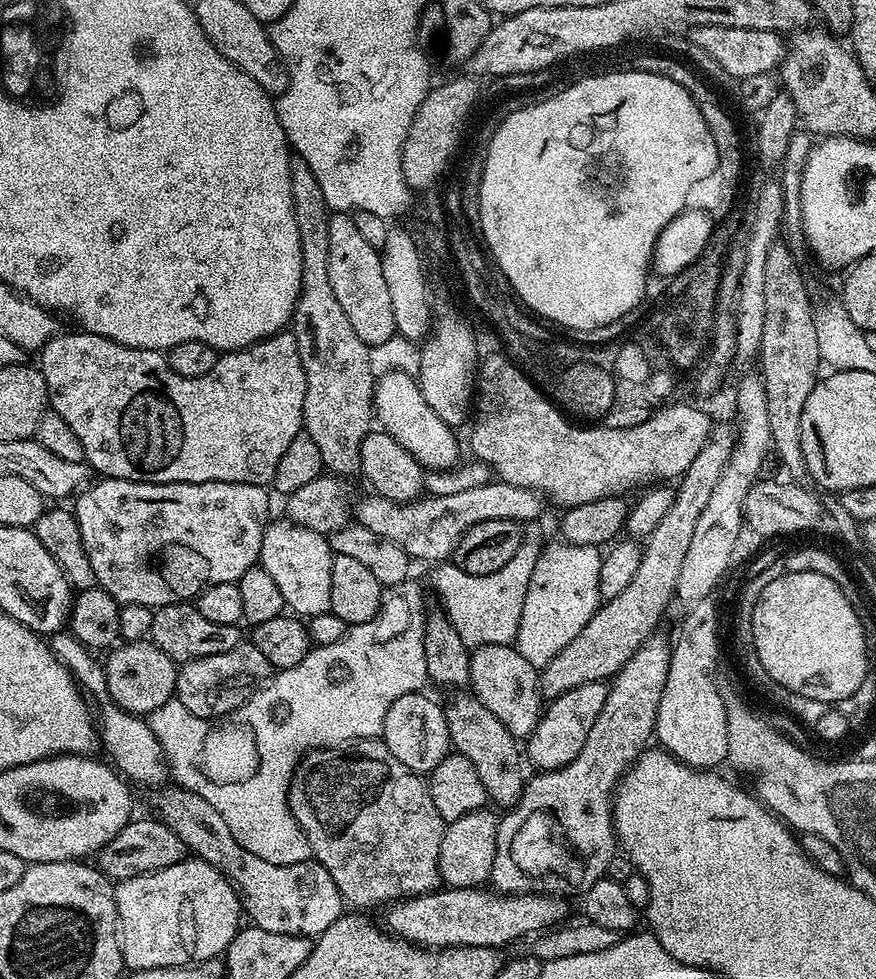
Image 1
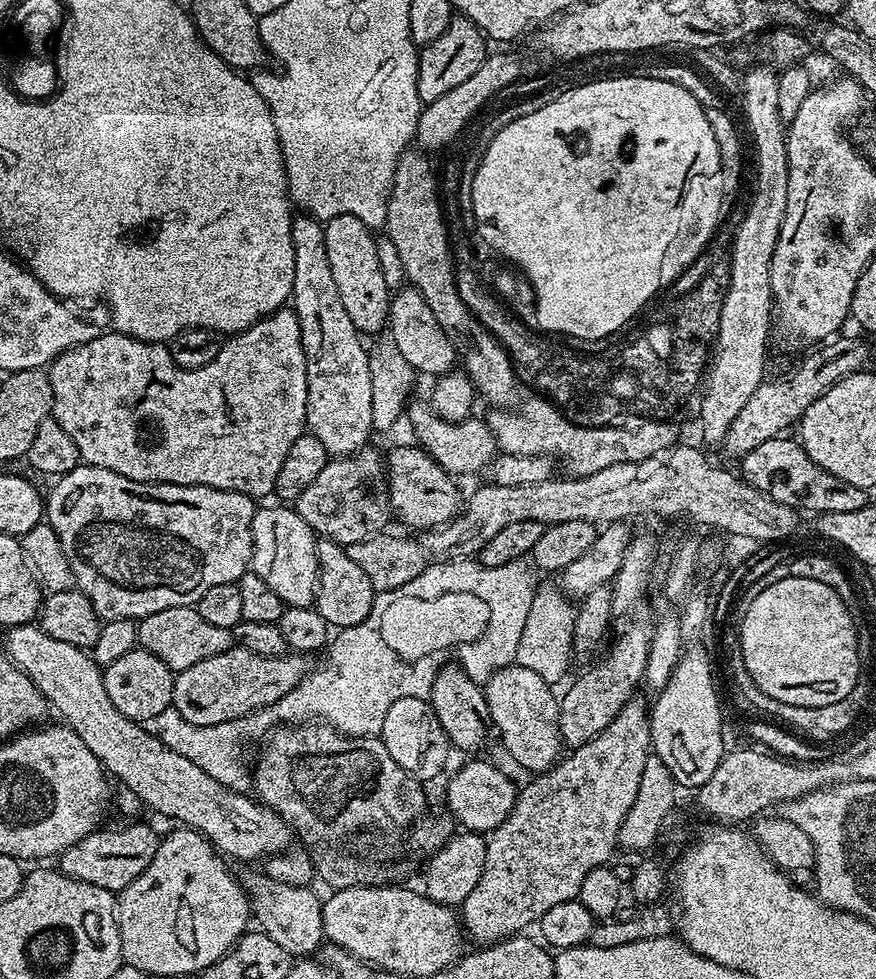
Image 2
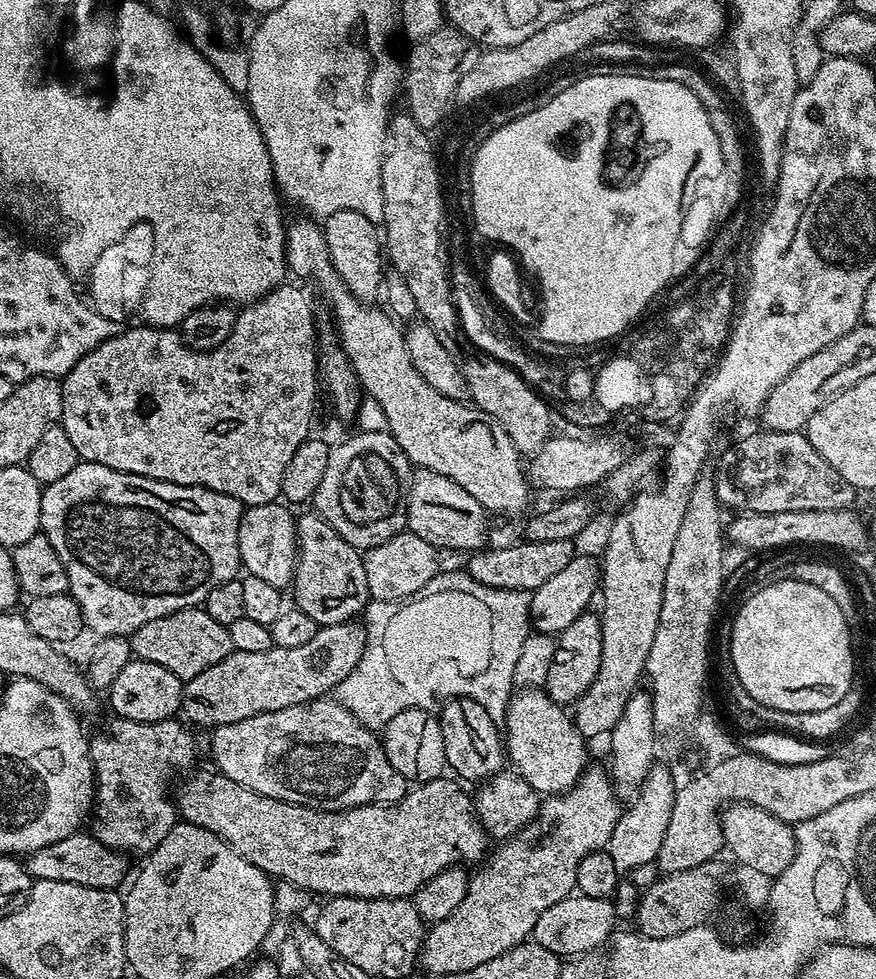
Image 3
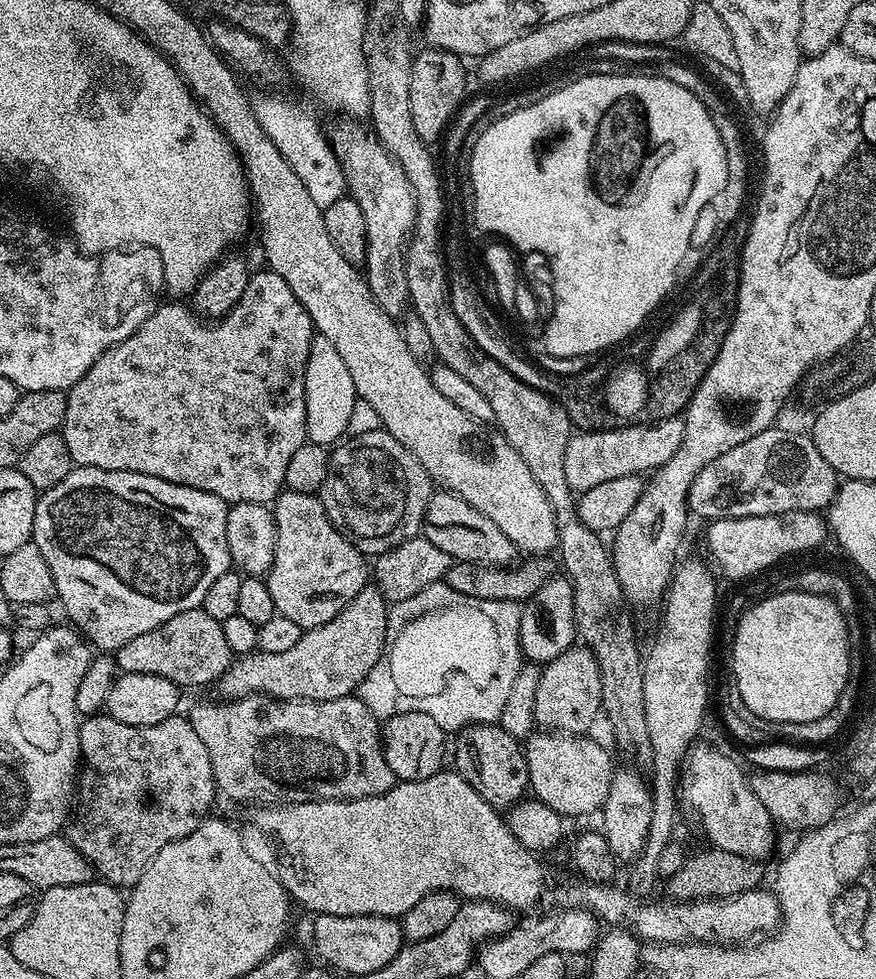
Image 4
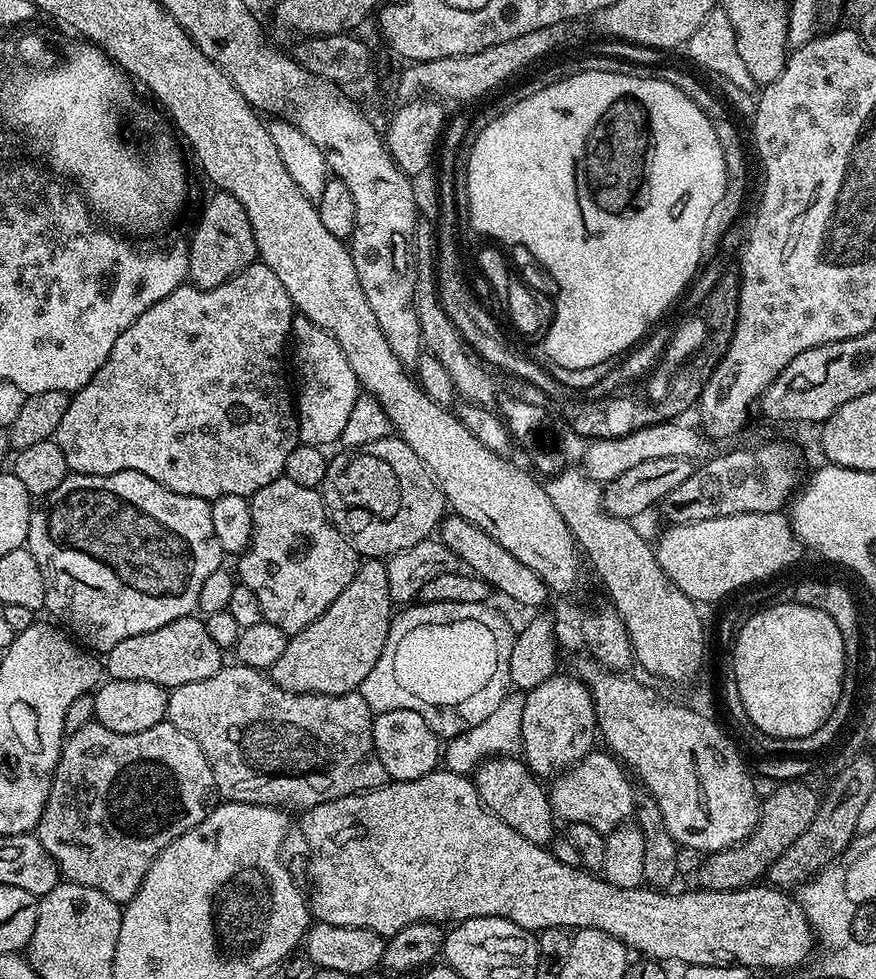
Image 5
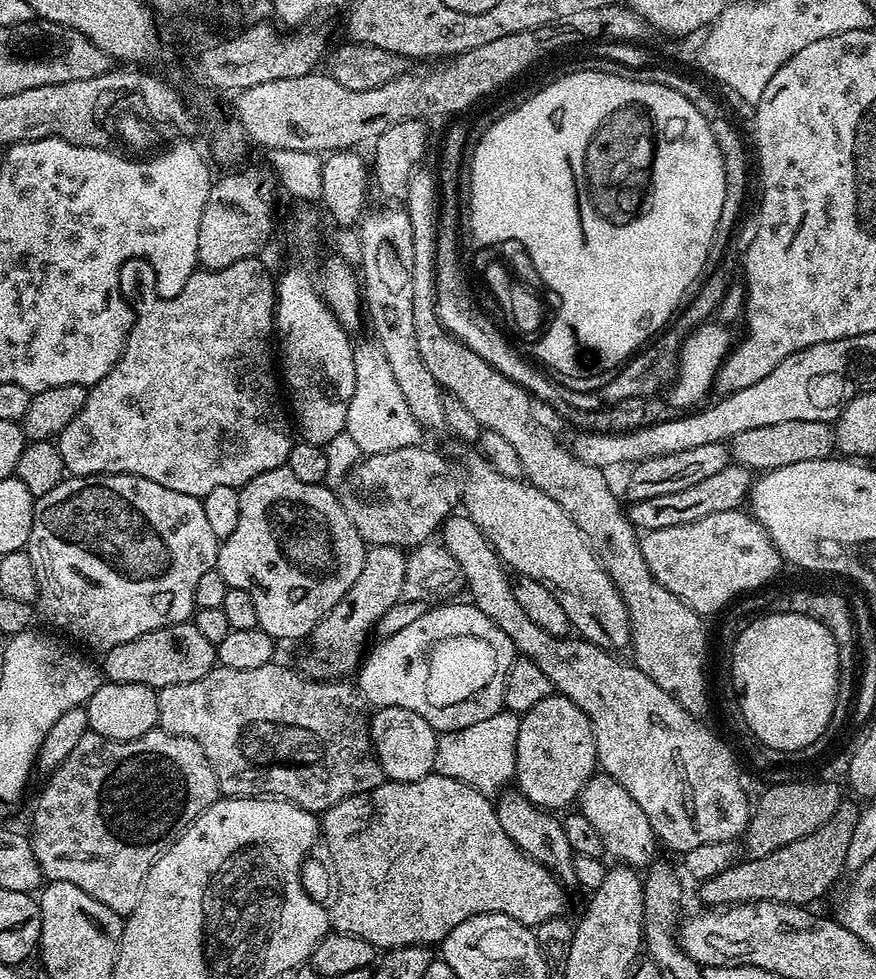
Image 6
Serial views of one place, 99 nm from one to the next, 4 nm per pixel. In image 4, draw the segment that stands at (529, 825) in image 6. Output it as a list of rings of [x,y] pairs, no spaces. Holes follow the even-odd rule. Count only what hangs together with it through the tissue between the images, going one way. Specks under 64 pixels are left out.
[[[499,723],[469,724],[455,740],[455,771],[466,778],[474,790],[478,790],[478,794],[491,808],[507,810],[525,799],[529,791],[528,767],[521,741],[517,737],[510,735]]]

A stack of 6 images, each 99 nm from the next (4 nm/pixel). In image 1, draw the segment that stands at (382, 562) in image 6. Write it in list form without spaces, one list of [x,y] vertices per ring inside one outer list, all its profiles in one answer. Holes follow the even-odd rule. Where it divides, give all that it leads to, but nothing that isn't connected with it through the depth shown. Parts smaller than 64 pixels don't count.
[[[241,642],[226,654],[210,654],[210,658],[198,658],[176,669],[175,699],[203,720],[215,721],[229,716],[234,709],[241,708],[260,688],[268,683],[274,669],[266,657],[250,642]]]

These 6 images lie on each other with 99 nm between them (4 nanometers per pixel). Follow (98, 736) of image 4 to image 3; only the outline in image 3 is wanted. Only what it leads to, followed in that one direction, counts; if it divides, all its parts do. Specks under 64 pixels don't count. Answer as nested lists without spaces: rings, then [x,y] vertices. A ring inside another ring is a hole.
[[[112,718],[105,732],[89,739],[88,756],[96,777],[90,832],[102,846],[125,854],[147,854],[170,834],[178,813],[170,788],[168,792],[168,775],[175,768],[190,767],[196,756],[196,744],[187,730],[176,718],[162,722]]]

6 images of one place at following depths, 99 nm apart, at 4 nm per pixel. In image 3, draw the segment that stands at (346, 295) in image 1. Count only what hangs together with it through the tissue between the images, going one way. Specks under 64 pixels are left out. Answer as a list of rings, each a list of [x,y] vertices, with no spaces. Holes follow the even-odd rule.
[[[338,210],[338,214],[330,214],[322,221],[322,231],[324,241],[330,254],[332,268],[342,278],[342,282],[354,294],[354,298],[365,302],[372,302],[381,295],[382,285],[384,282],[384,273],[386,271],[386,256],[382,251],[382,232],[377,224],[370,222],[366,214],[358,214],[358,210]]]

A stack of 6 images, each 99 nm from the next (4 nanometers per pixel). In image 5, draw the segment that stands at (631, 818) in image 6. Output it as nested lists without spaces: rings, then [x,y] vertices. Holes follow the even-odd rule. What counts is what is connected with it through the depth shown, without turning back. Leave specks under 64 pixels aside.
[[[593,750],[551,781],[552,811],[568,824],[585,824],[594,826],[594,830],[599,832],[610,833],[621,827],[633,815],[634,784],[631,783],[633,784],[633,781],[629,773],[617,757],[604,750]]]

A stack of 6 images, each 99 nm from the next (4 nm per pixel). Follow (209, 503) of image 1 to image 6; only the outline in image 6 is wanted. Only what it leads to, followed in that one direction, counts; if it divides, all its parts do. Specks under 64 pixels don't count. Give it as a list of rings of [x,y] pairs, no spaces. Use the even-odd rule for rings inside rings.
[[[123,474],[69,475],[61,484],[54,486],[54,490],[50,490],[50,494],[35,497],[32,509],[34,510],[34,518],[32,519],[32,529],[26,551],[34,562],[34,570],[40,587],[39,615],[41,612],[58,631],[73,636],[78,643],[85,644],[88,648],[97,648],[97,653],[100,654],[109,652],[114,646],[122,646],[122,642],[130,642],[130,638],[138,638],[138,634],[146,634],[150,630],[158,630],[171,624],[185,623],[193,615],[196,608],[194,586],[198,586],[202,574],[215,569],[216,556],[220,552],[220,544],[216,539],[214,530],[210,530],[210,525],[206,519],[204,501],[201,497],[178,494],[178,490],[166,490],[166,486],[158,486],[158,482],[150,482],[141,476]]]

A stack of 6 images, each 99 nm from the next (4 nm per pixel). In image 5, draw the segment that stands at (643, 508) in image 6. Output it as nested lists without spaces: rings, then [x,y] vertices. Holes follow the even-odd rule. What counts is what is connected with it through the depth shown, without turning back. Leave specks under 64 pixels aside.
[[[772,440],[769,444],[758,445],[757,448],[736,448],[733,452],[726,453],[725,451],[712,460],[703,461],[690,474],[686,482],[666,494],[658,504],[658,511],[660,510],[661,514],[668,519],[669,525],[692,524],[702,522],[706,518],[733,516],[734,514],[779,512],[793,499],[794,493],[805,483],[805,480],[803,454],[794,445],[787,444],[784,440]]]

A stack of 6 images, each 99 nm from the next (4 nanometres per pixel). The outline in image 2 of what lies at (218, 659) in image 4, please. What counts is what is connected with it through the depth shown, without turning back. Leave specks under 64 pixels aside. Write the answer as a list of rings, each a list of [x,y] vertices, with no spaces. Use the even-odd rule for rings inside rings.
[[[170,606],[170,610],[158,610],[158,614],[143,616],[138,621],[136,639],[139,647],[154,654],[154,658],[162,658],[174,674],[234,647],[233,629],[206,622],[195,606]]]

